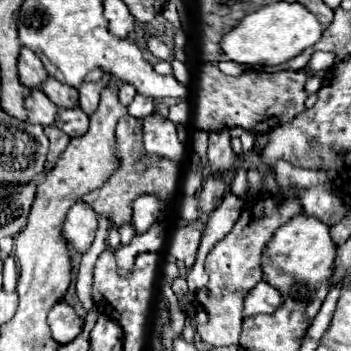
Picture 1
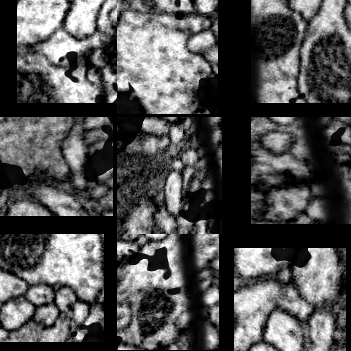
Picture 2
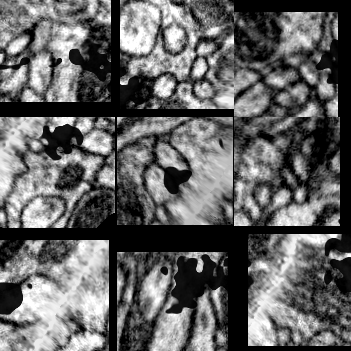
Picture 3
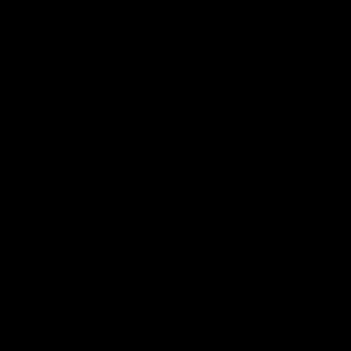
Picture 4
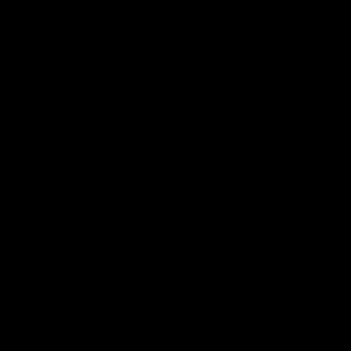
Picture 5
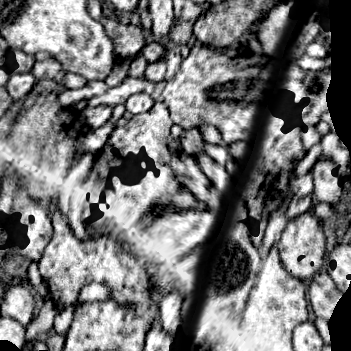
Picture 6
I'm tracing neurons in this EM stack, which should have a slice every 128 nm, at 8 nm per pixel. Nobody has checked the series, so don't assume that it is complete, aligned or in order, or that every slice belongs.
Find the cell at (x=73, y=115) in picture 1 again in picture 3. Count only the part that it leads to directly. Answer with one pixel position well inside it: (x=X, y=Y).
(x=296, y=96)

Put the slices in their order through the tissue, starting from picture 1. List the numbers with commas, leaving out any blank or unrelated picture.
1, 6, 2, 3

